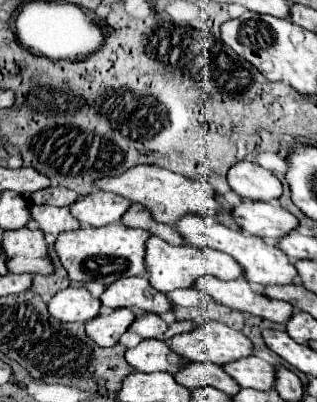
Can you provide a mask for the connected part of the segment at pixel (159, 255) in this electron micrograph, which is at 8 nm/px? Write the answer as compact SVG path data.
M152 237L146 243L146 267L148 267L152 287L162 291L162 293L170 293L174 289L194 287L196 279L206 277L206 275L214 275L218 279L236 279L236 277L244 275L242 265L238 265L236 259L232 259L230 255L226 255L222 251L198 249L198 247L190 247L190 245L174 247L158 237Z

